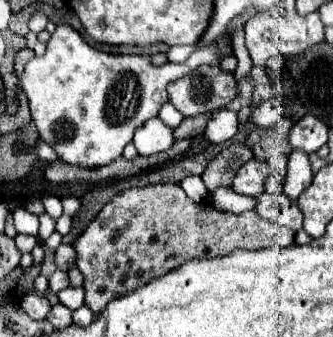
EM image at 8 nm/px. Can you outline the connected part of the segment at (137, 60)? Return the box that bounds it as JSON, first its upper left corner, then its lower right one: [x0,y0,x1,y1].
[21,24,235,168]

